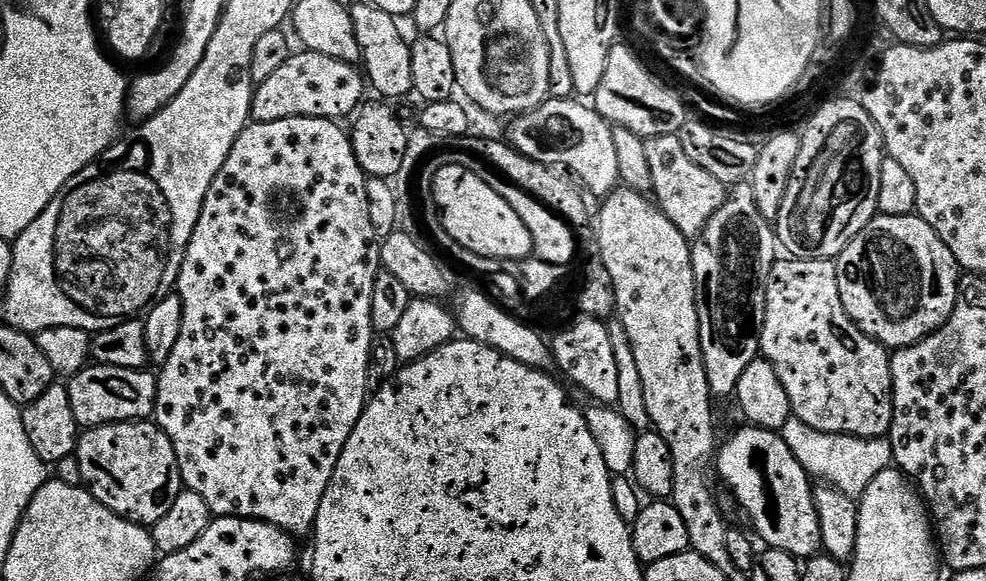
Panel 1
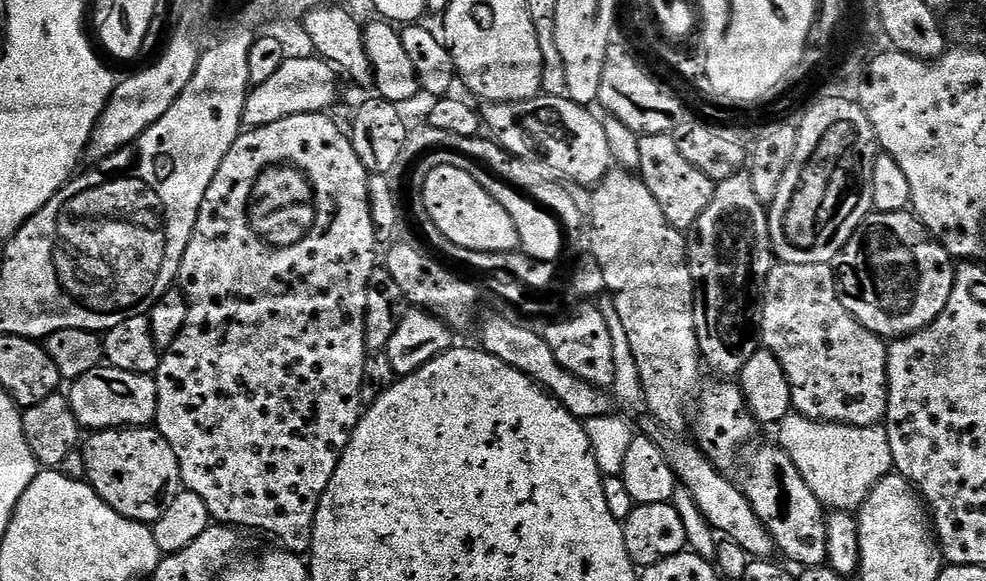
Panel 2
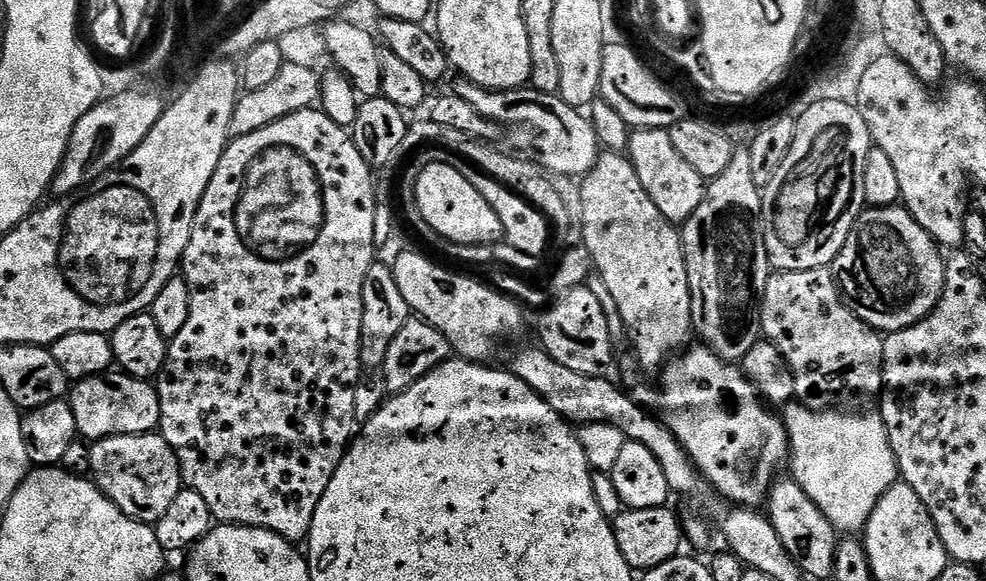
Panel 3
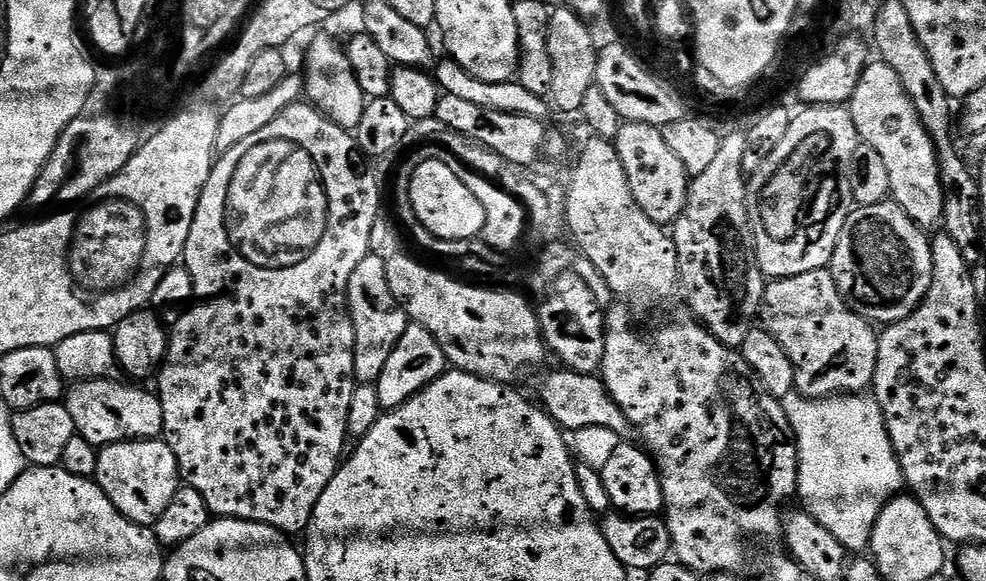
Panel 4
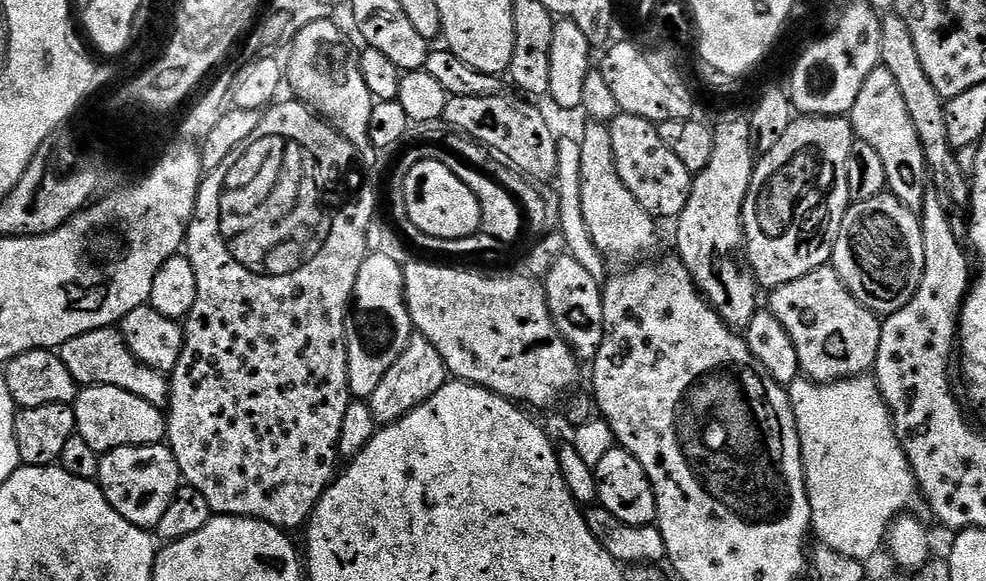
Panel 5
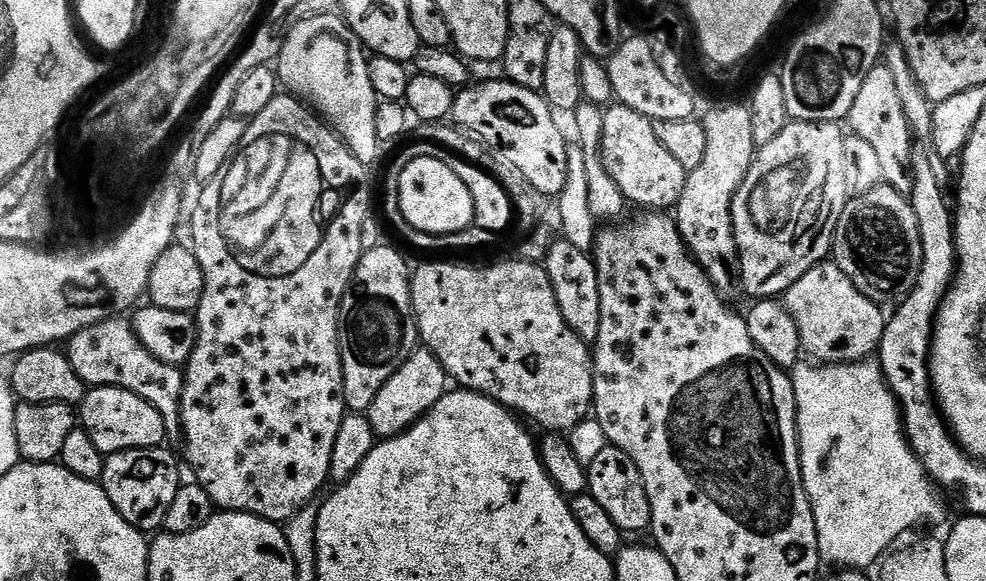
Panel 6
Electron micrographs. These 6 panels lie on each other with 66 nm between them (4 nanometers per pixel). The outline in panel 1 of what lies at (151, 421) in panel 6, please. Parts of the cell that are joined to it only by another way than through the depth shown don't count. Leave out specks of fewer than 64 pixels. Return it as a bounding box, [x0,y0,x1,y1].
[67,363,157,429]

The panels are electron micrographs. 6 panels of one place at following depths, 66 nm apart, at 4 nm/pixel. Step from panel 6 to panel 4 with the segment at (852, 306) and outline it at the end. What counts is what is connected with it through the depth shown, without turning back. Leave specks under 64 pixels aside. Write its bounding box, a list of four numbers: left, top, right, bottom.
[762,268,878,400]

